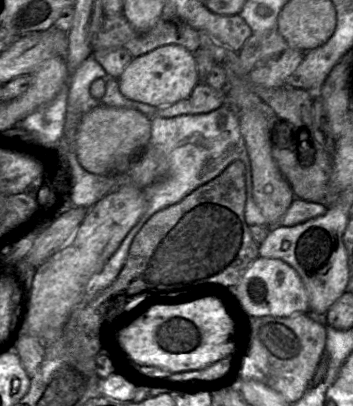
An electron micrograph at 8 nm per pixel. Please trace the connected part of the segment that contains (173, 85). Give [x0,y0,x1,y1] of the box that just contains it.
[117,45,199,108]

